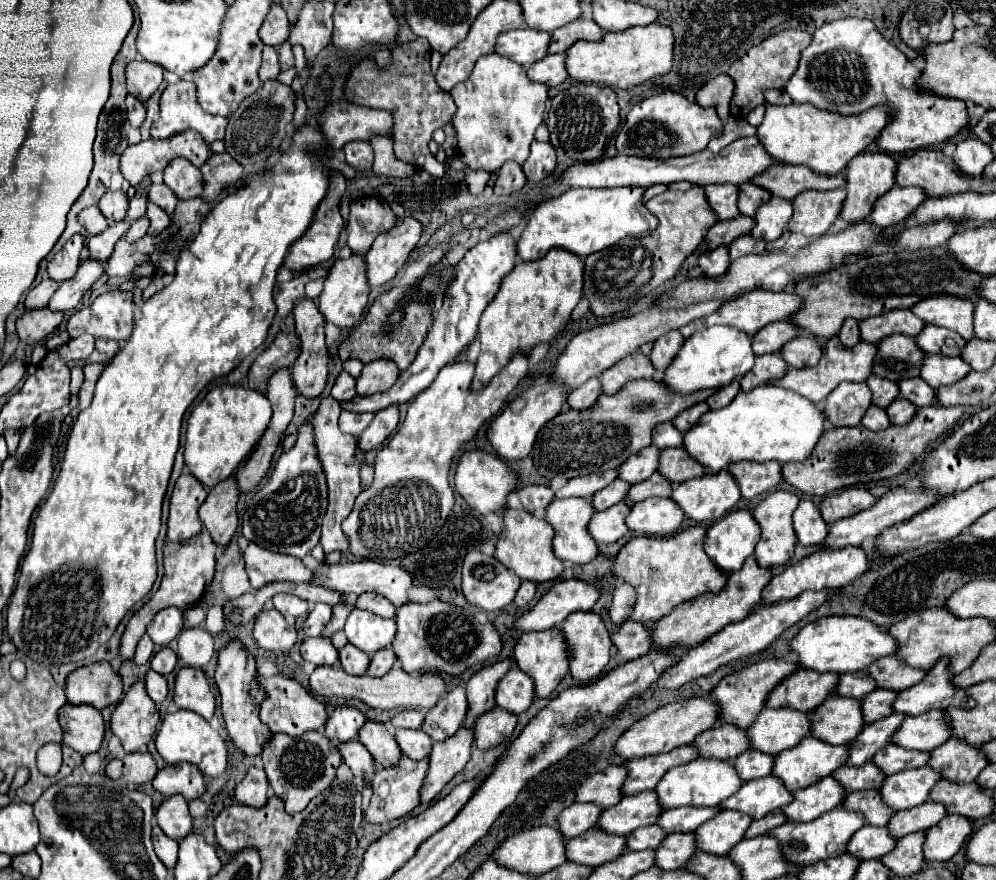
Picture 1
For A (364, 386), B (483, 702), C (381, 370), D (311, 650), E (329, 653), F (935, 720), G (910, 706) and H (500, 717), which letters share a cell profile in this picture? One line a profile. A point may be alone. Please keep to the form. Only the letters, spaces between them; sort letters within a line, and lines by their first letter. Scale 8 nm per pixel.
A C
B
D E
F
G
H

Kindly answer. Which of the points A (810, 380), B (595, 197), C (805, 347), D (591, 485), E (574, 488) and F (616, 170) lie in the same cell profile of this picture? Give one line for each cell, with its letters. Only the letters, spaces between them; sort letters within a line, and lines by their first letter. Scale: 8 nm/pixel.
A
B
C
D E
F

